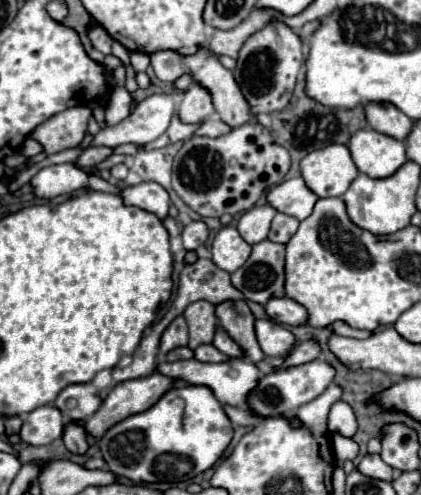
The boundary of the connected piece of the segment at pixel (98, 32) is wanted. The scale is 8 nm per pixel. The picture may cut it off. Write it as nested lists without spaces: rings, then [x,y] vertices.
[[[98,25],[96,29],[90,31],[90,39],[92,39],[92,45],[102,51],[104,55],[110,55],[110,45],[112,45],[112,37]]]

